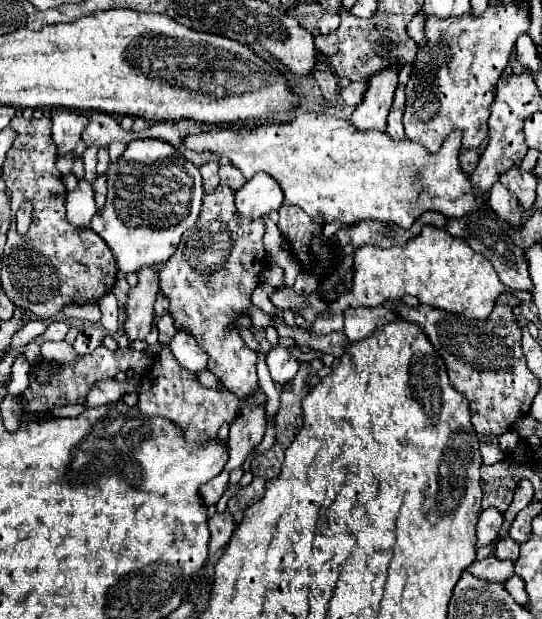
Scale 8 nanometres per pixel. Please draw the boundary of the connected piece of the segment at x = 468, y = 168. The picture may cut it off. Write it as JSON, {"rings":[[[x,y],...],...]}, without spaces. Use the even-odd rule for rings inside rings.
{"rings":[[[463,149],[461,151],[461,167],[465,173],[473,173],[479,161],[479,151],[477,149]]]}

